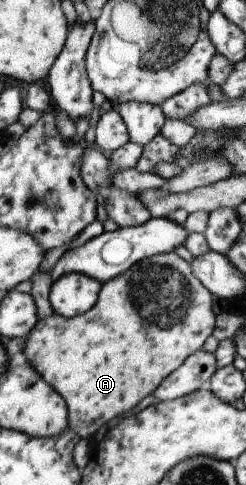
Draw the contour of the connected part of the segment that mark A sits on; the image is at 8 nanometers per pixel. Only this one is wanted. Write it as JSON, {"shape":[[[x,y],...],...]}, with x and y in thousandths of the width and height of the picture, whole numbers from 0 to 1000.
{"shape":[[[707,518],[618,526],[549,540],[520,557],[415,584],[394,606],[394,621],[341,647],[260,656],[211,645],[203,652],[154,658],[98,697],[89,726],[102,742],[138,761],[138,767],[150,767],[171,777],[171,784],[260,823],[276,852],[272,882],[293,885],[293,891],[305,891],[325,905],[358,907],[439,868],[504,854],[504,849],[520,849],[520,845],[537,845],[585,816],[622,812],[675,775],[711,759],[724,759],[764,732],[817,718],[821,707],[858,689],[874,670],[878,654],[862,645],[866,614],[870,610],[858,602],[846,602],[846,596],[829,594],[829,588],[780,565],[772,546],[724,530]]]}

